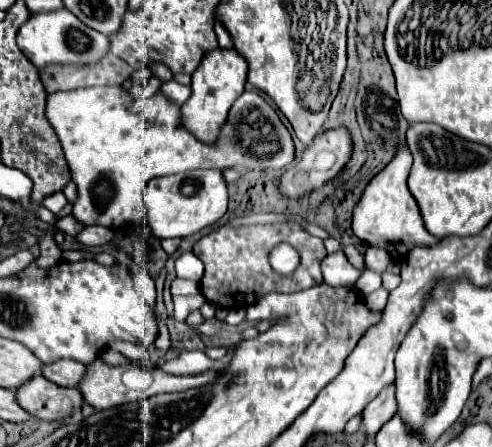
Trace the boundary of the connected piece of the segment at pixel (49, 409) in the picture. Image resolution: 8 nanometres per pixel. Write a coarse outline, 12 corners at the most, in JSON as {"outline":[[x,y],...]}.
{"outline":[[40,375],[16,389],[16,401],[42,421],[70,417],[78,389]]}

